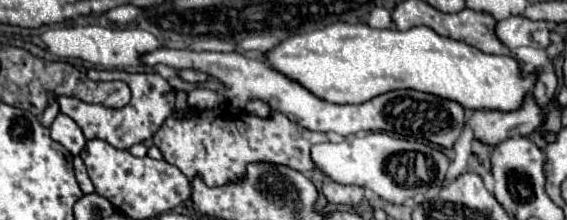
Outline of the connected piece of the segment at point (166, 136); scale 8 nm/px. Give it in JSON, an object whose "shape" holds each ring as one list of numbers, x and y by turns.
{"shape":[[176,92,174,112,164,120,152,140,162,152,164,160,178,166,188,180,194,180,194,176,202,176,202,182,210,186,246,180,246,166,258,162,282,164,306,174,310,170,316,170,310,148,314,144,328,142,326,134,312,132,288,120,282,112,276,110,268,118,252,116,230,106,192,110,186,104,186,92]]}

